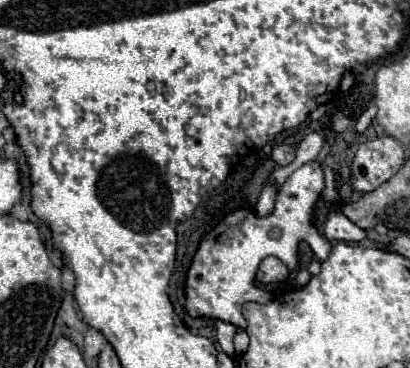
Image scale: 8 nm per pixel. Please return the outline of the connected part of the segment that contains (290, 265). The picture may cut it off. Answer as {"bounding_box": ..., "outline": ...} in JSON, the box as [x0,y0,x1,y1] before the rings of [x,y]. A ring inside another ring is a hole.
{"bounding_box":[185,162,331,328],"outline":[[[307,162],[297,168],[281,186],[273,214],[257,218],[255,212],[239,208],[225,216],[225,220],[213,228],[199,244],[199,250],[191,262],[187,280],[185,280],[185,308],[189,316],[209,316],[231,322],[239,328],[247,328],[247,320],[241,314],[245,302],[269,304],[273,298],[269,292],[257,288],[255,272],[263,258],[275,256],[290,271],[295,270],[298,262],[298,246],[301,240],[309,240],[313,252],[319,258],[325,258],[331,250],[331,242],[319,234],[315,228],[315,202],[325,188],[323,166],[319,162]]]}

